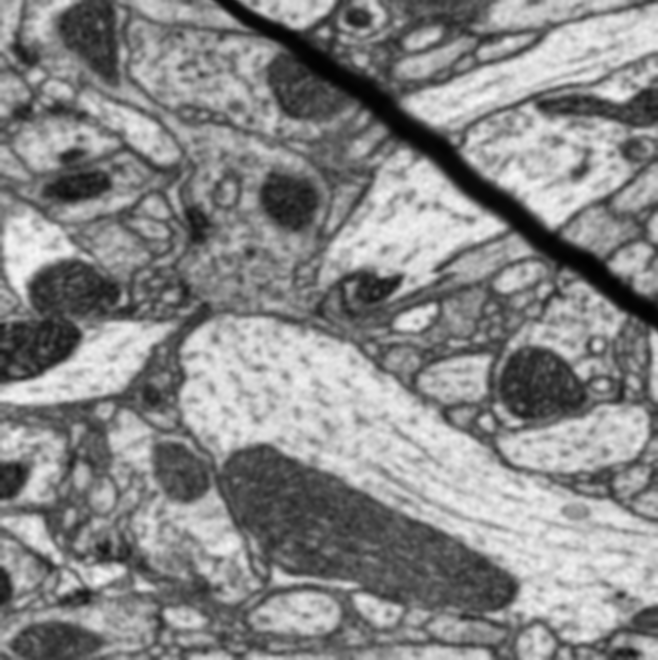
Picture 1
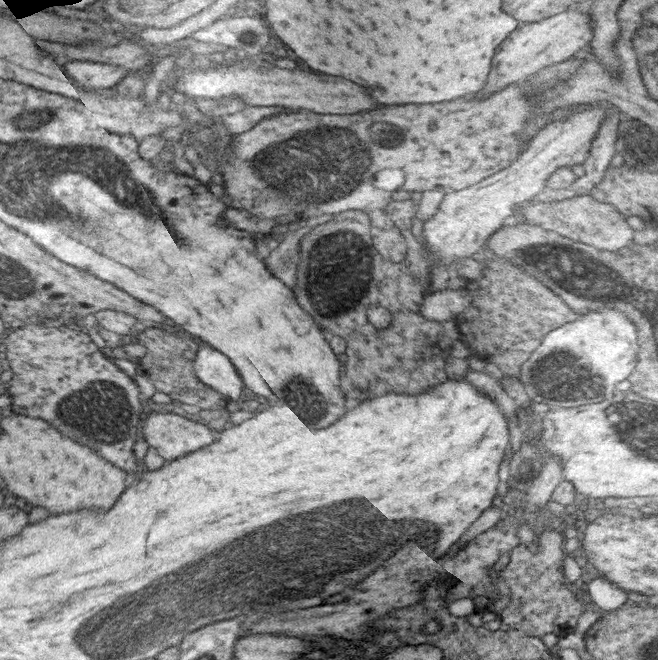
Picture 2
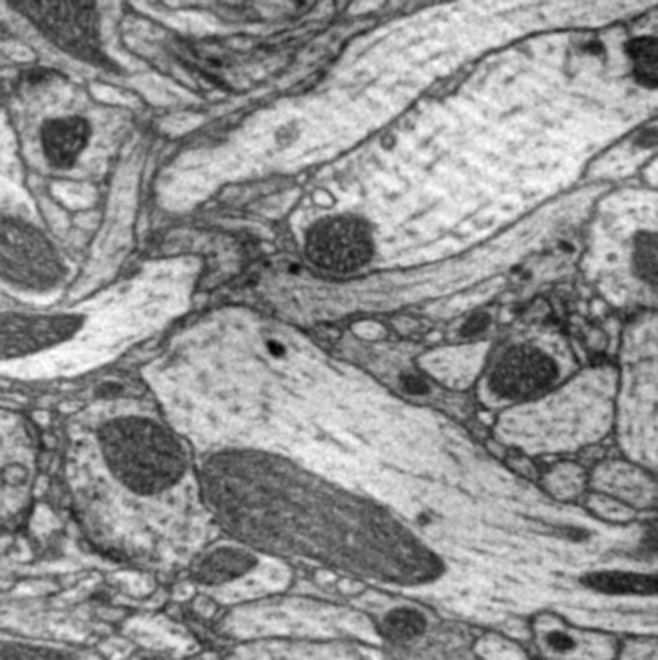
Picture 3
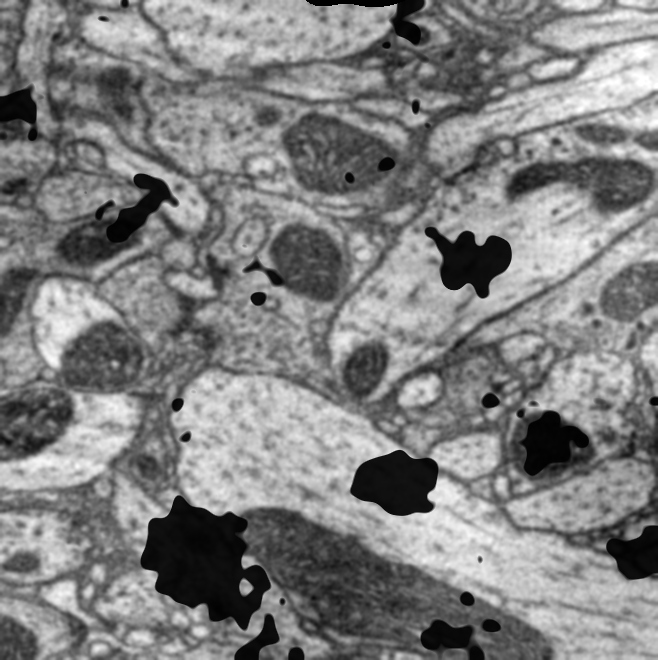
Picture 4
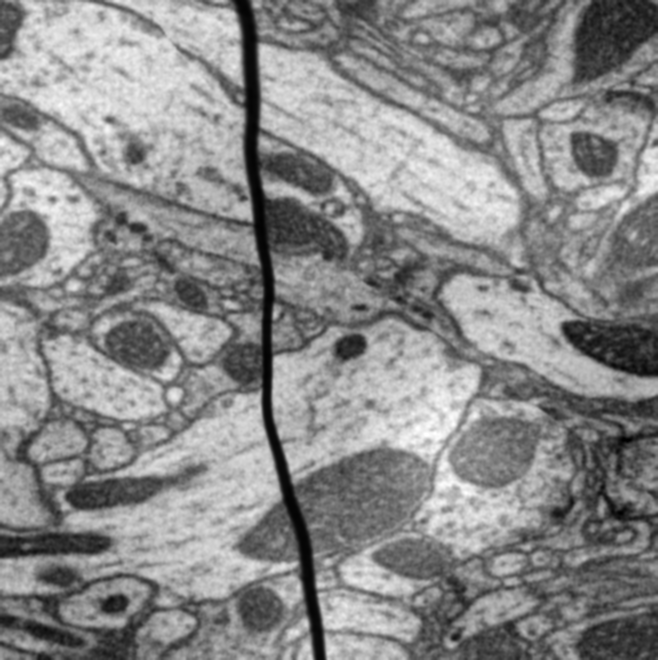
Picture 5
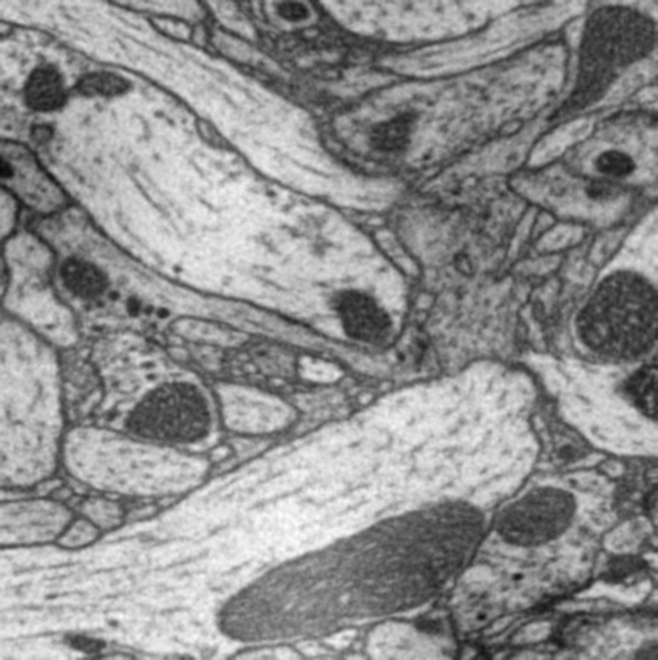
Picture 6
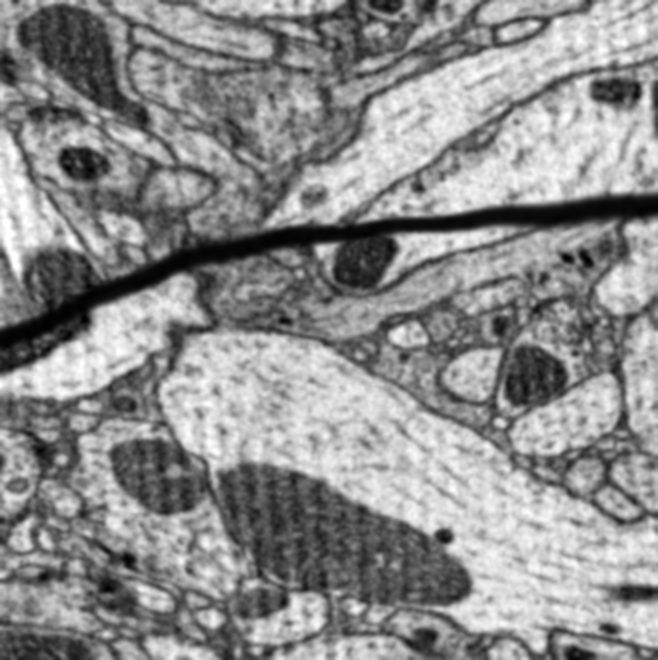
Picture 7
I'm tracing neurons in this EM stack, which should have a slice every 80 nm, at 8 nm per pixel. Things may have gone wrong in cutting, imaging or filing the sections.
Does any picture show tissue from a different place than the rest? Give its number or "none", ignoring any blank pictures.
none

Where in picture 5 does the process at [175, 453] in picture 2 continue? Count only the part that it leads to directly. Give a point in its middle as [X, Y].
[197, 338]

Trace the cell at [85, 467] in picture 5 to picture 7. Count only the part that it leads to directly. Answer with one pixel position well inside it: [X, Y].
[613, 502]

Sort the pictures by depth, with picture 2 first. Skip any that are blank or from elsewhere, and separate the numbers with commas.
2, 4, 1, 6, 7, 3, 5

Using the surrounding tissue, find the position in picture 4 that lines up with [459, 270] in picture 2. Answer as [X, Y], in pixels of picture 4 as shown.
[189, 256]

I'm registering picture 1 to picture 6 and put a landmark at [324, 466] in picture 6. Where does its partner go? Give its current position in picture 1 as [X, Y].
[386, 419]

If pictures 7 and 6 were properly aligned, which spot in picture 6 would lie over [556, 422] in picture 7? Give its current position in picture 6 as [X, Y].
[140, 463]

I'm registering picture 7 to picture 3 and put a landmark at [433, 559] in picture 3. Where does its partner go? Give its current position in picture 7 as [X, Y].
[449, 574]

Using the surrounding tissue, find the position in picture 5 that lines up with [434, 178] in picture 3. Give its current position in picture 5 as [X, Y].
[228, 142]

